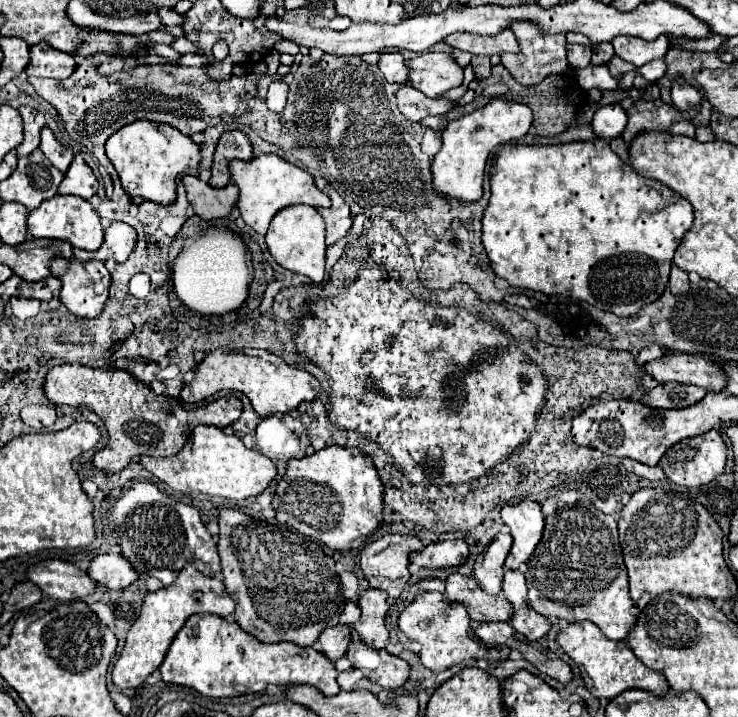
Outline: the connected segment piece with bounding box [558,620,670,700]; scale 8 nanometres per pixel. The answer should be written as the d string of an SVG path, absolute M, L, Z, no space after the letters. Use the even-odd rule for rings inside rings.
M578 622L570 624L566 630L560 632L558 636L558 646L574 660L574 664L580 668L580 674L586 682L586 688L596 696L596 698L606 698L614 700L620 692L624 690L646 690L652 692L654 696L666 696L670 686L662 676L656 672L650 672L630 650L626 642L614 642L606 638L600 628L596 628L594 622Z

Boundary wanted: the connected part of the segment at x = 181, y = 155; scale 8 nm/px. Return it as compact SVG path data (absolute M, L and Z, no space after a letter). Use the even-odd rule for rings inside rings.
M138 120L126 124L108 138L106 156L114 164L128 196L138 196L156 204L172 204L176 200L176 176L186 168L196 168L200 164L200 146L176 128Z

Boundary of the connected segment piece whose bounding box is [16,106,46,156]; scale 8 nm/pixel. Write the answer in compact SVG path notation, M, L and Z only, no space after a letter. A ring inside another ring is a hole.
M22 106L20 116L24 120L24 142L16 148L16 152L18 152L18 156L28 156L32 150L38 148L40 130L46 122L44 122L44 116L40 112L32 110L30 106Z

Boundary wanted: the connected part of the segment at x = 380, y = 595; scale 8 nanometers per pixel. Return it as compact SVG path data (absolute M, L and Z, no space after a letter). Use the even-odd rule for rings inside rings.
M364 590L358 596L358 606L362 610L360 620L354 624L354 630L360 634L362 642L372 648L386 648L390 634L386 630L386 612L388 612L388 594L382 590Z

